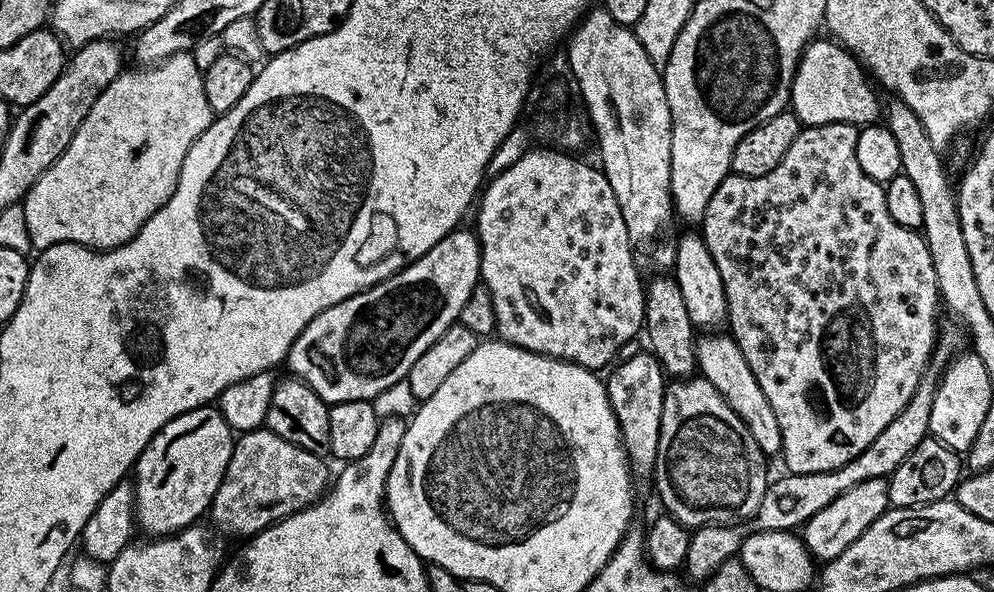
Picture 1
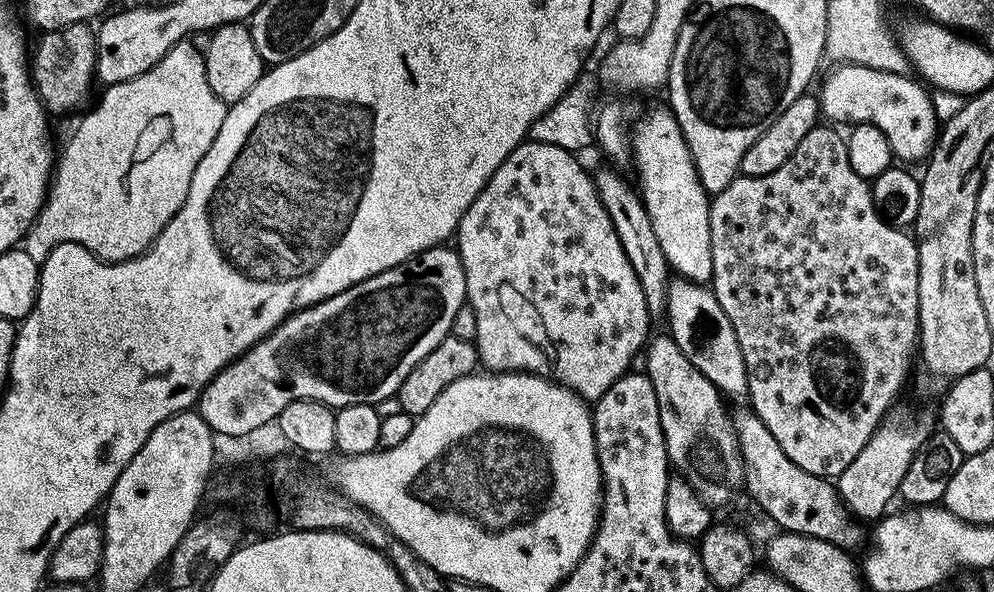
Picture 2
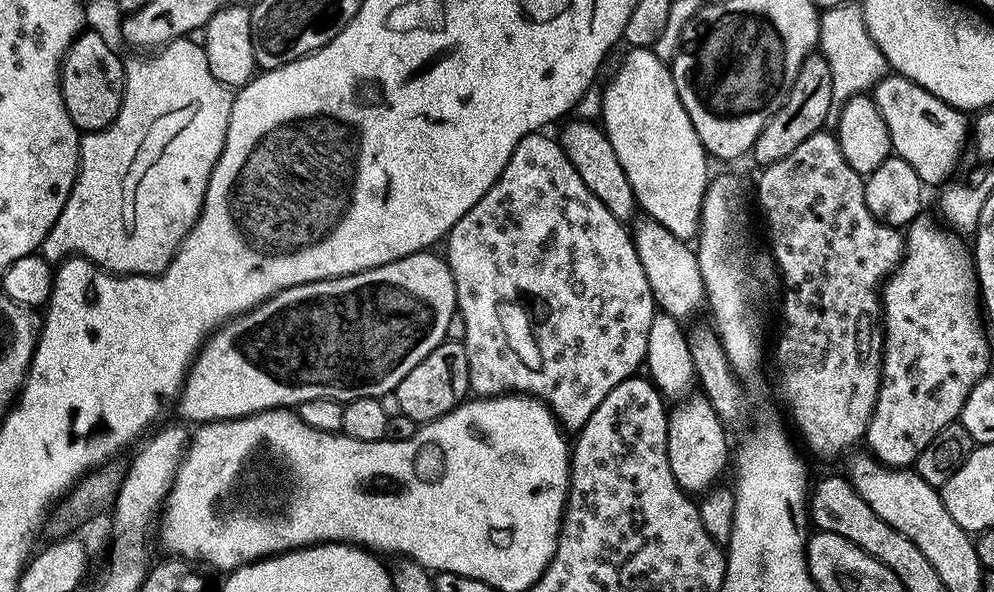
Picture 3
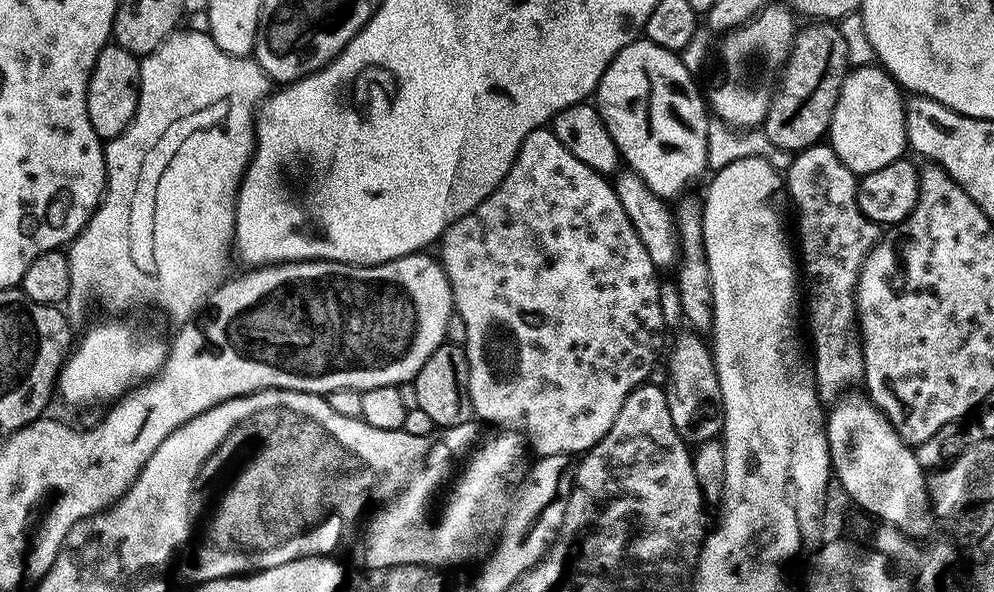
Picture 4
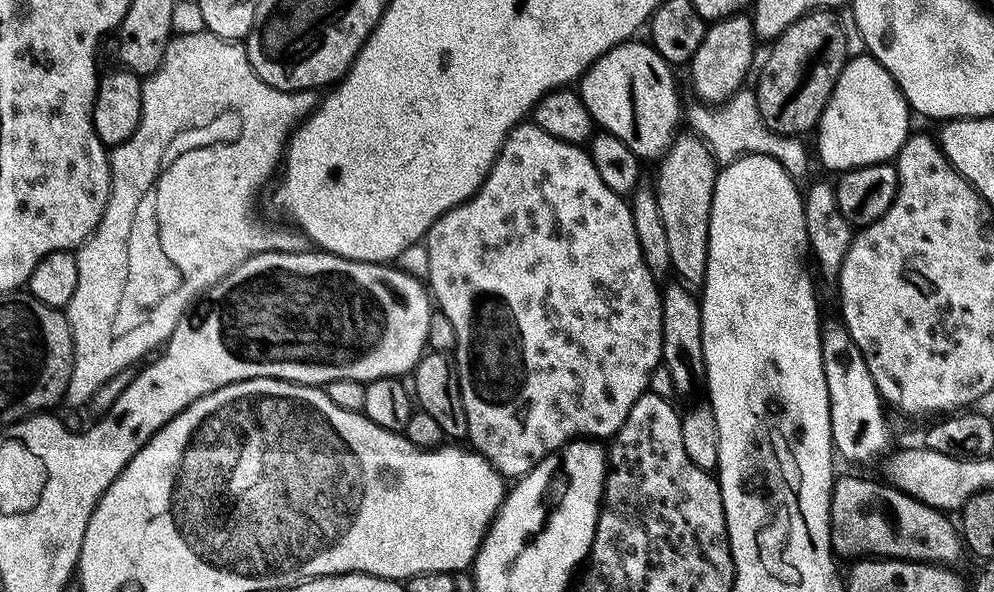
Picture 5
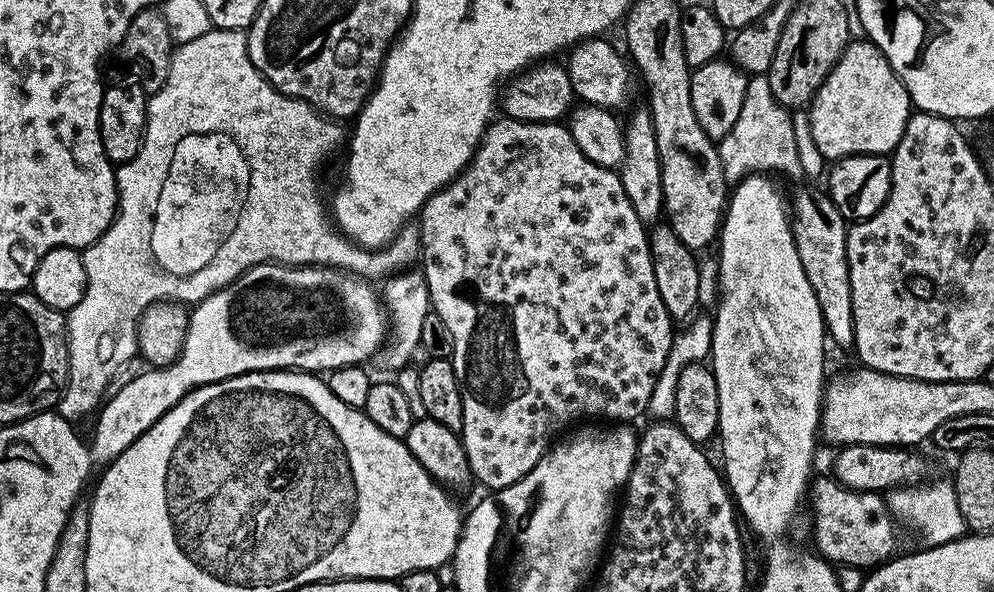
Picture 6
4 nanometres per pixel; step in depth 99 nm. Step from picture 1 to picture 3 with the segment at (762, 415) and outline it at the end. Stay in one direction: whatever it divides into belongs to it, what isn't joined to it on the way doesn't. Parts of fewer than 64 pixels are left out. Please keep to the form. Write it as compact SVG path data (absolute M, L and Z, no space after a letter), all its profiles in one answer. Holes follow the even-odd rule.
M655 222L647 223L633 227L631 233L632 241L636 243L636 253L642 262L642 270L646 270L646 282L650 282L650 290L656 299L656 307L677 318L692 316L706 304L704 279L695 251L685 241L670 234L666 226Z

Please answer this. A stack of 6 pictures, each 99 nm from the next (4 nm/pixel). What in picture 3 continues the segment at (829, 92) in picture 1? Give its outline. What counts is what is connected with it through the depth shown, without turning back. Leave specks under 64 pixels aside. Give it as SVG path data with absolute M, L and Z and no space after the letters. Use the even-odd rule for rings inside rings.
M888 74L885 75L883 80L876 81L874 99L888 127L892 152L901 156L915 170L918 178L925 185L943 185L953 175L952 167L961 163L962 153L970 140L970 124L969 121L964 121L964 118L966 118L965 113L899 74Z

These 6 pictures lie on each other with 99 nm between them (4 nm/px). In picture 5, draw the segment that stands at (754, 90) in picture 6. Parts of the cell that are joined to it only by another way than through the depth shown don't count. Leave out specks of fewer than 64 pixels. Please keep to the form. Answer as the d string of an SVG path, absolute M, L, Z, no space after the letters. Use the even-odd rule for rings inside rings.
M742 88L730 100L717 106L692 100L692 103L685 105L684 118L687 124L689 122L694 127L691 129L704 140L721 165L732 163L740 156L762 153L778 160L795 180L802 179L808 170L810 150L804 146L805 141L795 136L779 135L766 126L753 89Z

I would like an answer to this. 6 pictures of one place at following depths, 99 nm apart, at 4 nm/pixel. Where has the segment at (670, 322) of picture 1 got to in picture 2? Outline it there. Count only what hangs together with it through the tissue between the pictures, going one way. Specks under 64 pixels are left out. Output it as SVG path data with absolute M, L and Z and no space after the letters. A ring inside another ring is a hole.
M604 168L600 173L595 173L594 179L598 198L602 198L602 206L606 206L606 214L610 214L610 222L614 222L618 242L622 242L622 250L626 250L626 258L630 258L630 266L634 266L634 274L638 274L642 294L646 294L648 315L652 318L663 317L668 311L670 269L662 246L658 246L658 237L654 234L650 214L643 200L640 199L637 189L633 185L631 188L618 173Z

